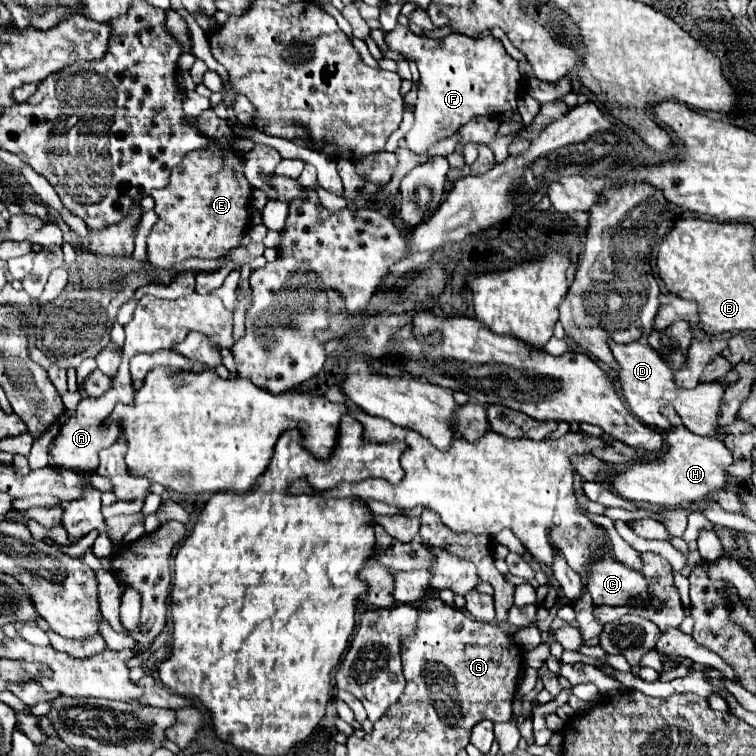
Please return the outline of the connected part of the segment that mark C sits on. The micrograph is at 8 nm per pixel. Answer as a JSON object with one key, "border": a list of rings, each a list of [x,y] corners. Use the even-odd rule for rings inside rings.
{"border":[[[602,556],[592,564],[590,576],[586,578],[586,590],[592,594],[596,606],[640,606],[642,610],[646,610],[646,604],[650,602],[648,582],[642,572],[620,564],[612,556]]]}

